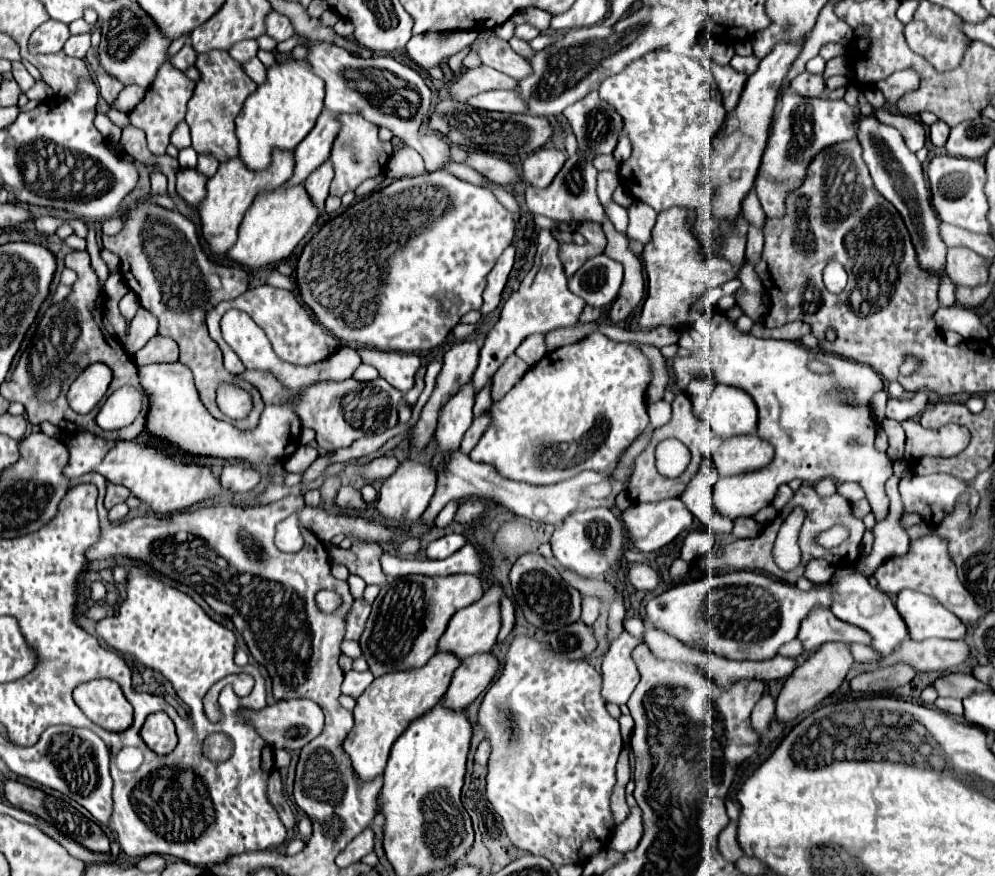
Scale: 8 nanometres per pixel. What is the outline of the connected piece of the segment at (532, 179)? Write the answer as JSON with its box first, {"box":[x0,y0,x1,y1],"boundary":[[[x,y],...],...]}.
{"box":[522,147,568,187],"boundary":[[[542,147],[530,155],[522,165],[524,179],[534,187],[548,187],[556,173],[566,163],[568,153],[554,149],[554,147]]]}

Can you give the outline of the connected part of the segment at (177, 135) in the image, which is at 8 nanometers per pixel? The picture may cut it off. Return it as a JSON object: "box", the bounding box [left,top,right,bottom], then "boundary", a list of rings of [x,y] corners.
{"box":[170,121,190,151],"boundary":[[[184,121],[172,131],[172,135],[170,135],[170,143],[172,143],[178,151],[190,147],[190,129],[188,129],[188,125],[186,125]]]}

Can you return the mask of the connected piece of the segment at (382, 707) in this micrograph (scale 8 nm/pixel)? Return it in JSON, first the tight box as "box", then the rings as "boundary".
{"box":[344,653,460,781],"boundary":[[[436,653],[420,669],[402,671],[402,673],[394,671],[394,673],[374,679],[372,685],[368,687],[368,691],[364,691],[364,695],[360,695],[360,701],[356,701],[356,707],[354,707],[356,723],[350,731],[350,735],[346,735],[346,739],[344,739],[344,751],[348,753],[348,757],[352,761],[354,773],[358,773],[358,777],[362,781],[376,779],[384,773],[388,753],[390,753],[390,747],[394,745],[394,741],[406,731],[406,727],[414,719],[426,715],[432,707],[436,707],[440,703],[442,695],[448,689],[452,673],[458,665],[460,665],[460,661],[456,657],[452,657],[452,653]]]}

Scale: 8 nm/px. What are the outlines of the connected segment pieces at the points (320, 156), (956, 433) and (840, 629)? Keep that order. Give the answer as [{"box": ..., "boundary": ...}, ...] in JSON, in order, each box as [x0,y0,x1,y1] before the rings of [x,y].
[{"box":[286,109,338,187],"boundary":[[[324,109],[324,115],[320,115],[320,123],[316,123],[312,135],[308,135],[308,139],[304,139],[304,143],[300,143],[294,151],[294,175],[286,181],[288,187],[302,185],[308,175],[328,159],[338,127],[338,115]]]},{"box":[902,419,970,465],"boundary":[[[916,419],[902,423],[906,431],[906,453],[904,461],[914,465],[918,459],[930,457],[952,457],[964,451],[970,443],[970,431],[962,425],[944,425],[938,431],[924,429]]]},{"box":[798,609,872,653],"boundary":[[[814,609],[800,625],[798,631],[798,641],[806,649],[806,653],[816,651],[820,645],[830,643],[830,641],[840,641],[840,643],[864,643],[872,647],[872,637],[856,627],[840,621],[830,609]]]}]

